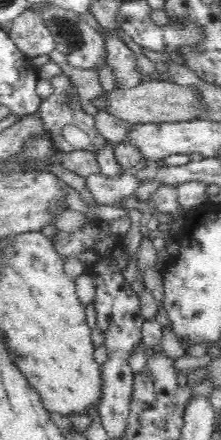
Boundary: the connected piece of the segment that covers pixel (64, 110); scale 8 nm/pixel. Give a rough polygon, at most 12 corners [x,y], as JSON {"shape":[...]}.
{"shape":[[65,73],[51,77],[54,91],[40,103],[46,138],[58,153],[73,151],[67,125],[87,135],[94,153],[105,139],[82,110]]}

